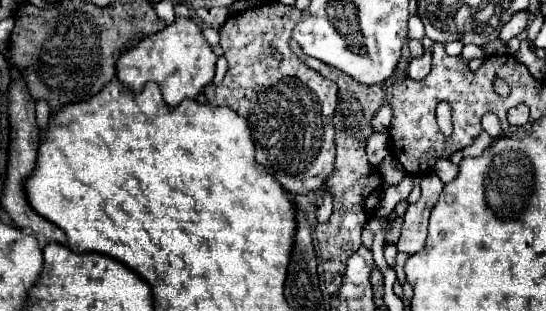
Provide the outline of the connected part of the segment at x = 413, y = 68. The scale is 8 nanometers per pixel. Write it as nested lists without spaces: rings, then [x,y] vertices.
[[[428,51],[420,59],[410,59],[408,69],[406,69],[408,77],[414,81],[422,81],[430,73],[430,59],[432,59],[432,55]]]

